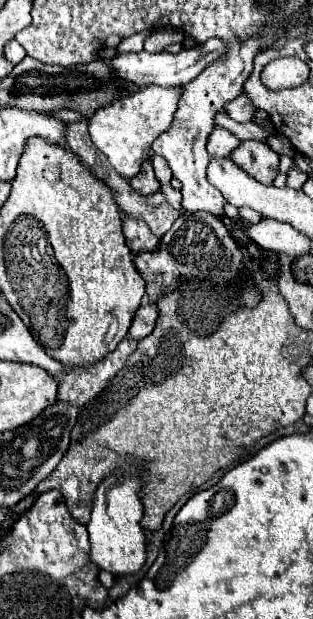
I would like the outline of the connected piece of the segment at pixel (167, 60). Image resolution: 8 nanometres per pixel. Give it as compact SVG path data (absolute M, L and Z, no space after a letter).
M211 38L207 42L203 42L197 48L191 50L181 50L179 54L169 54L169 52L159 52L159 54L149 54L149 52L139 52L139 54L123 54L123 56L115 56L111 60L113 70L119 74L119 78L123 80L131 80L137 86L147 86L147 84L159 84L159 86L181 86L191 82L193 78L197 78L207 66L211 66L213 62L217 62L219 58L223 58L227 54L227 44L219 38Z

